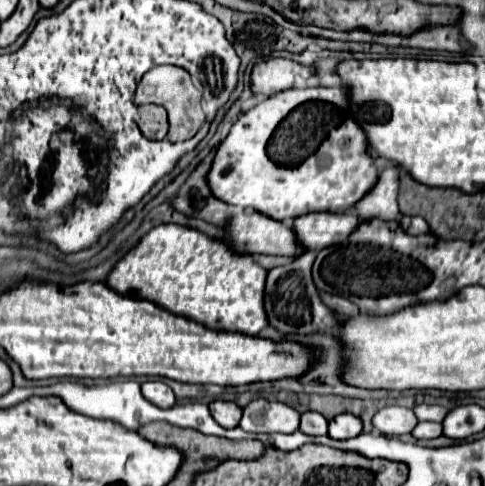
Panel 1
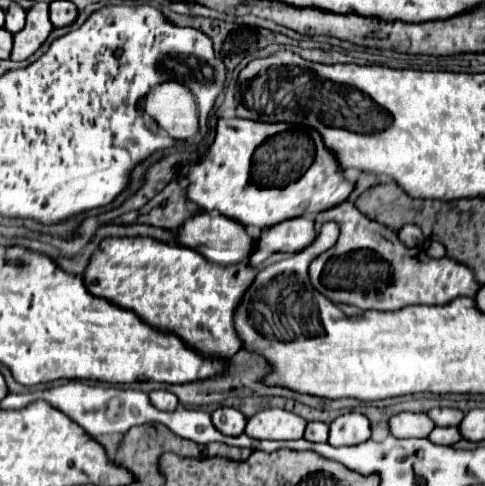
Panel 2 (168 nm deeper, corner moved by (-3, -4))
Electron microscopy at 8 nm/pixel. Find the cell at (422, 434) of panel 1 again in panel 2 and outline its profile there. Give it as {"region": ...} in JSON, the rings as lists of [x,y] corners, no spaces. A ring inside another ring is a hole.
{"region":[[[435,427],[429,435],[429,439],[437,445],[455,445],[463,439],[459,427]]]}

